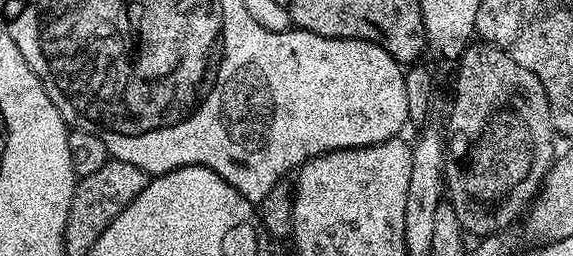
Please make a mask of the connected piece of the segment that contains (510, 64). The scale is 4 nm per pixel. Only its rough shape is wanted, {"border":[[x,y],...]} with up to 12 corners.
{"border":[[464,49],[446,198],[469,235],[525,213],[557,157],[534,72]]}

